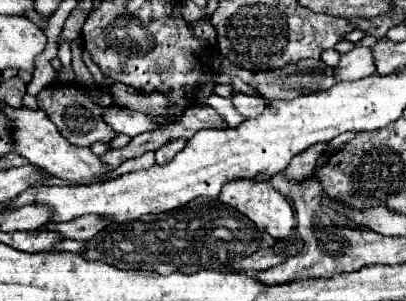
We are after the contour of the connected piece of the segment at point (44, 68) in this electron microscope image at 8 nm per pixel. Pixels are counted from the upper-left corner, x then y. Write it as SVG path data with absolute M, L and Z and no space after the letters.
M47 21L43 33L47 37L47 49L43 49L39 61L35 61L33 79L27 83L27 93L31 95L37 95L41 89L49 87L57 79L57 71L51 67L51 59L57 57L57 37L61 35L61 29L57 29L55 21Z

